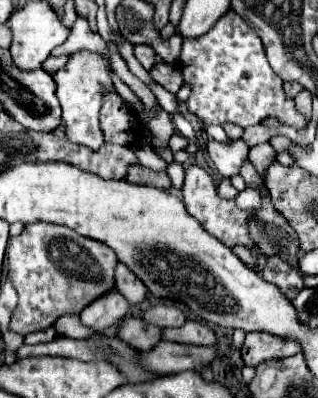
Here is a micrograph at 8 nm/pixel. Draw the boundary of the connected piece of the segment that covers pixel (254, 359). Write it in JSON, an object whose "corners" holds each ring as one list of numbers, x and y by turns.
{"corners":[[249,332,241,346,243,362,249,366,257,366,271,358,287,358,287,356,293,356,299,352,301,352,301,348,297,346,297,342,277,338,273,334,265,334,265,332]]}

